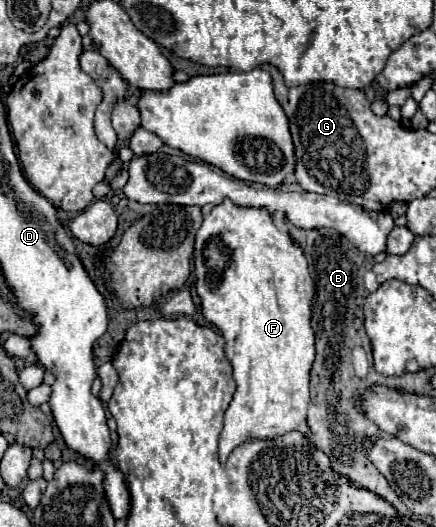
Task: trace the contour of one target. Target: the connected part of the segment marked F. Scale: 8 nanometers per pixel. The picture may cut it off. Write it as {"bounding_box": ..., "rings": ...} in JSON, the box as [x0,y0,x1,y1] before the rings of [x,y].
{"bounding_box":[194,198,314,462],"rings":[[[226,198],[204,216],[196,232],[194,274],[196,290],[202,298],[202,314],[220,328],[236,380],[236,392],[224,414],[224,430],[220,434],[220,462],[230,456],[232,448],[250,438],[272,438],[290,430],[300,430],[310,436],[306,408],[310,402],[308,374],[314,360],[314,332],[310,326],[314,282],[302,248],[288,232],[276,228],[266,208],[236,206]]]}

